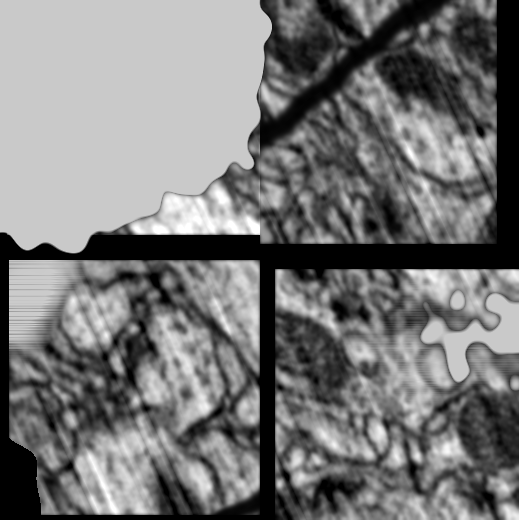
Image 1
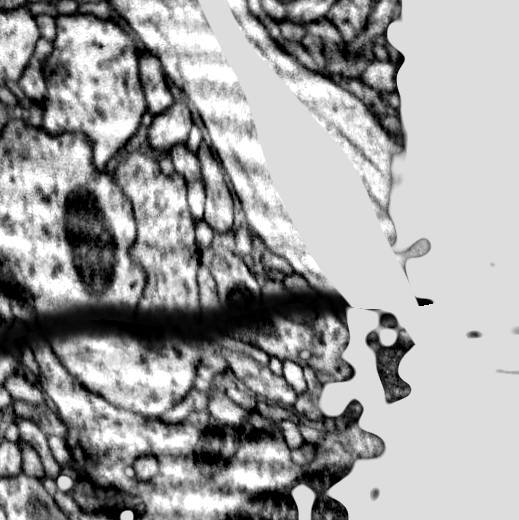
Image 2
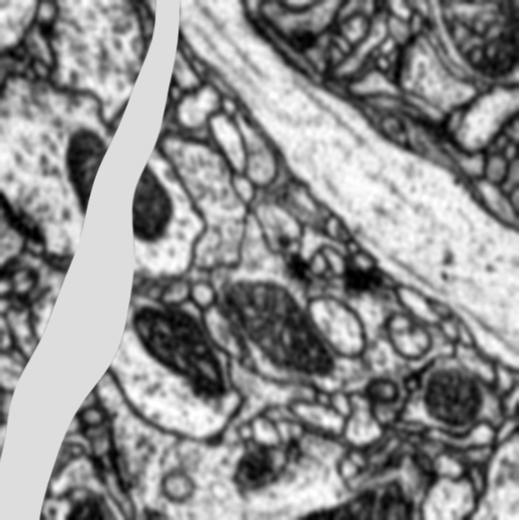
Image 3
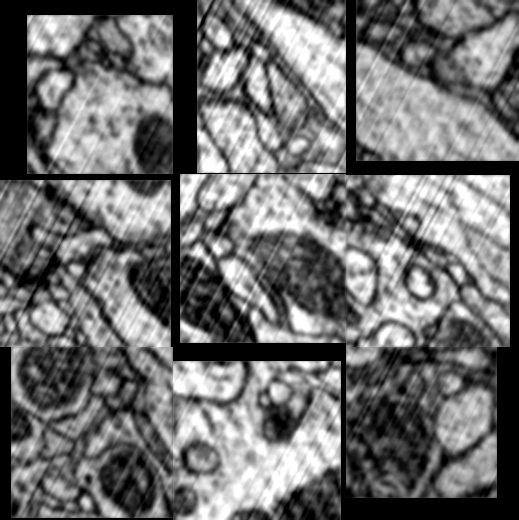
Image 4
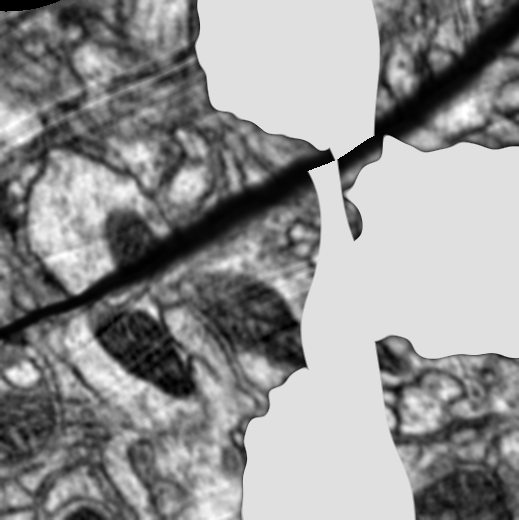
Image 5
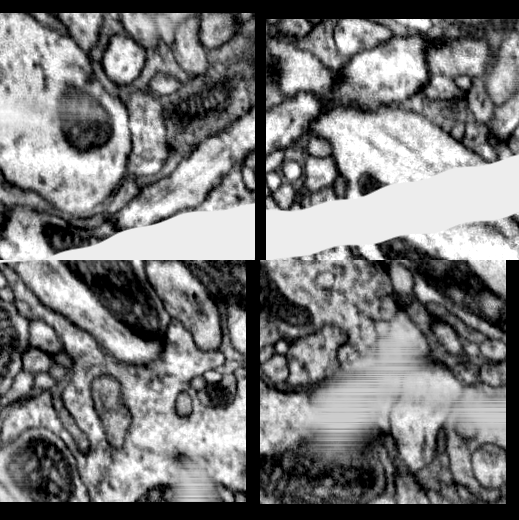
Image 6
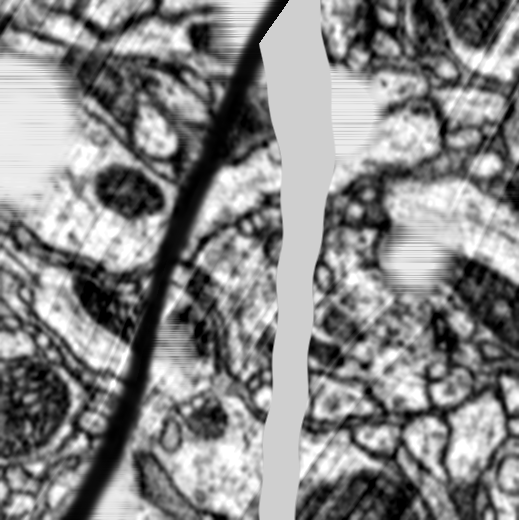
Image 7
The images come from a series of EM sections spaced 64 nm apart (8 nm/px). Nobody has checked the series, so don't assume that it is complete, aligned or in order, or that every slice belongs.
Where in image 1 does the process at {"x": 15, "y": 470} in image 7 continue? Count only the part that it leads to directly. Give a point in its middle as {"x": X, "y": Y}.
{"x": 260, "y": 229}

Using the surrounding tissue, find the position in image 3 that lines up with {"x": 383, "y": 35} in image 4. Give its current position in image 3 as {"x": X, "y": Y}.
{"x": 368, "y": 101}

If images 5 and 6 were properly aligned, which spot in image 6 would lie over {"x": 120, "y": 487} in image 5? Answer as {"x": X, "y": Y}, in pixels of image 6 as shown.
{"x": 75, "y": 418}

